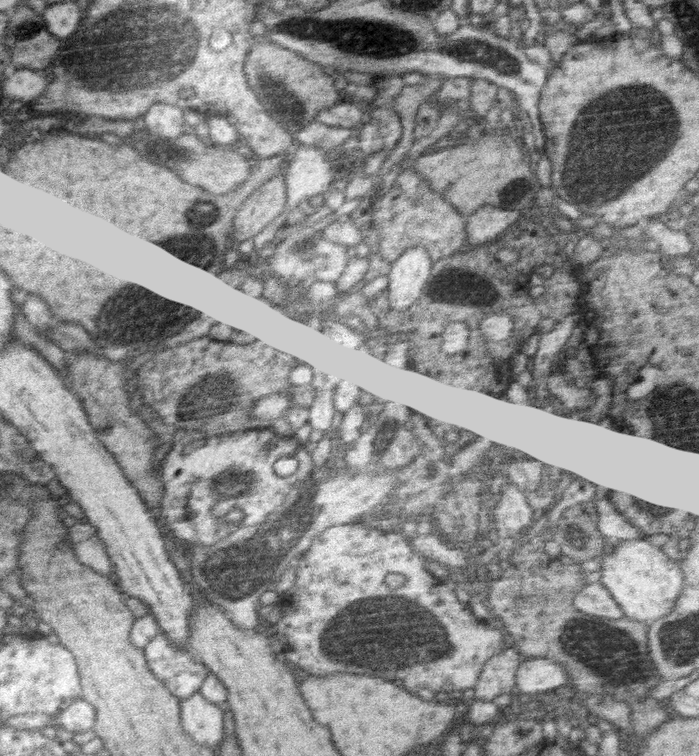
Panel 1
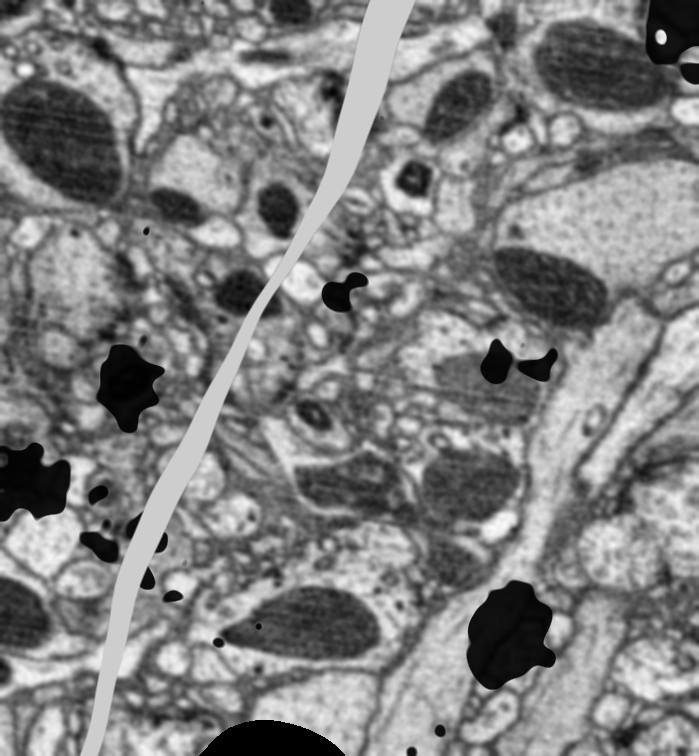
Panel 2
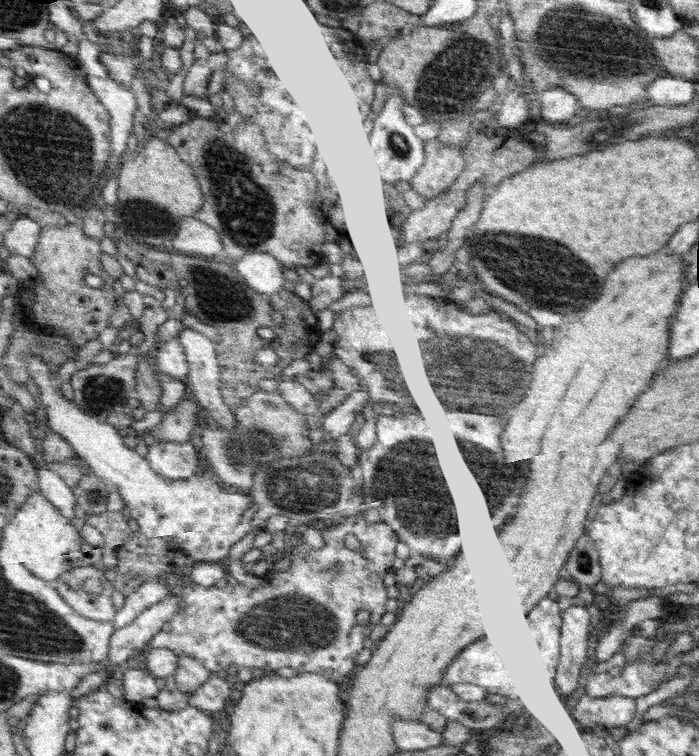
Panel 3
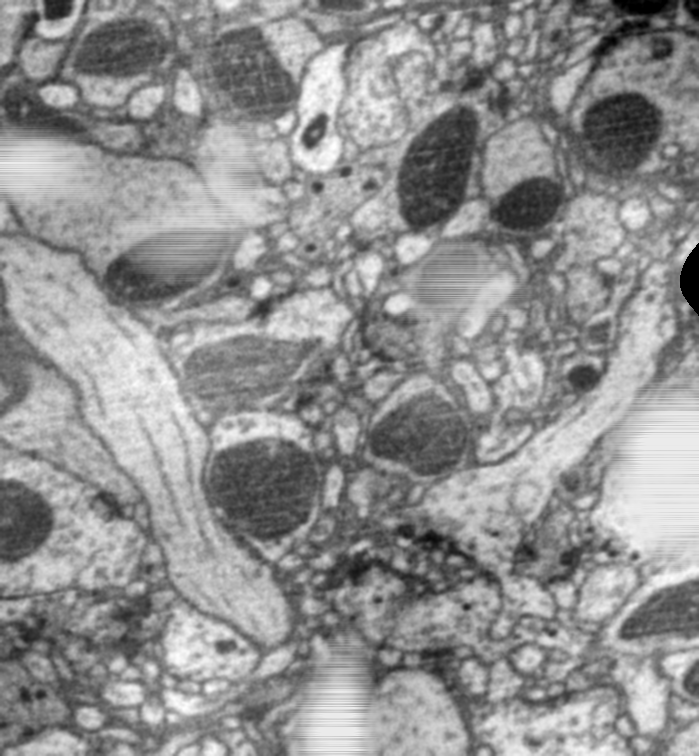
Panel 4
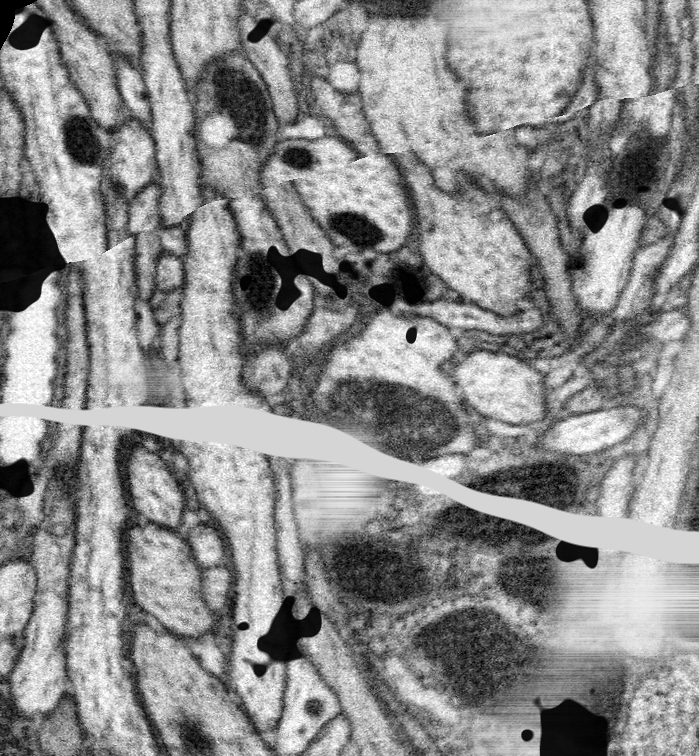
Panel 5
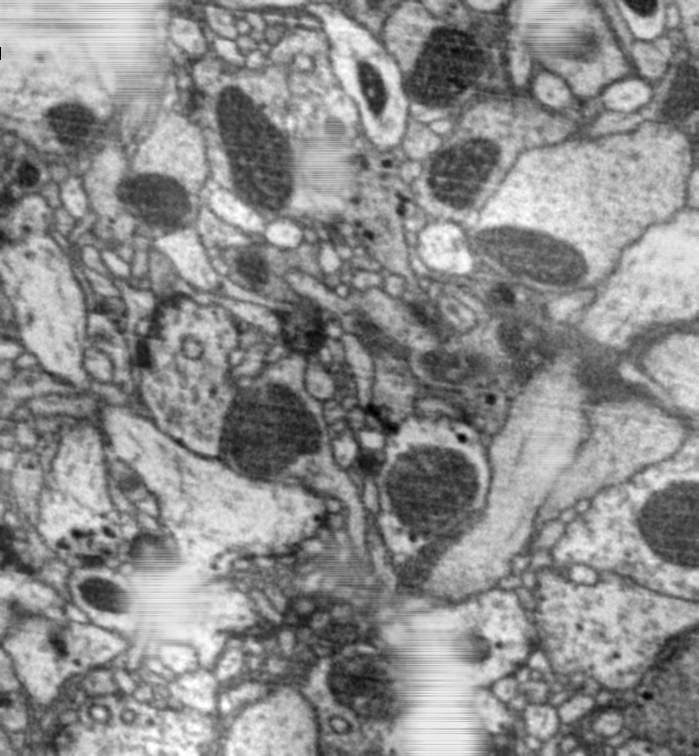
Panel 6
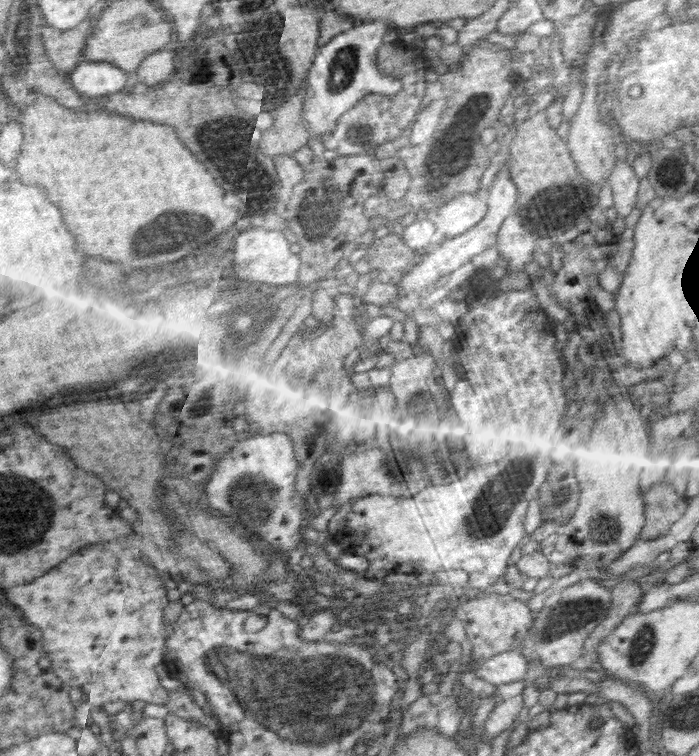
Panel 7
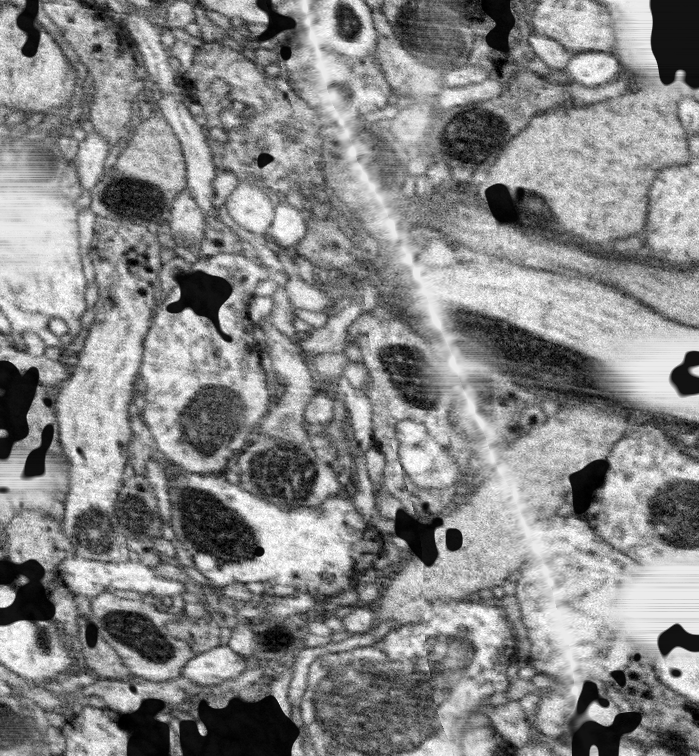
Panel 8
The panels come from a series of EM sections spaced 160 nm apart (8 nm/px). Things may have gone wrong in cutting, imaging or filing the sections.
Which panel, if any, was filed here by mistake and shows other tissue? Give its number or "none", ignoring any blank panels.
5

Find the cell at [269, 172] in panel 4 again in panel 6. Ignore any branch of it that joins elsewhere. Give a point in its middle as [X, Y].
[419, 142]

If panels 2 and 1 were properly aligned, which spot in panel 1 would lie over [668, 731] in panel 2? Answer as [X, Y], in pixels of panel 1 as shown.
[29, 741]

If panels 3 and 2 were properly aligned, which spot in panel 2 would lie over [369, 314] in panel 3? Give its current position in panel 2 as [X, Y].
[409, 313]

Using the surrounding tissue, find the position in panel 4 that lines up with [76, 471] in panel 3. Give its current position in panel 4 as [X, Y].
[593, 461]

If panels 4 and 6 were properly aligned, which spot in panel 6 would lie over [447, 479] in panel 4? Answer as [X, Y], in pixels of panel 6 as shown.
[251, 479]

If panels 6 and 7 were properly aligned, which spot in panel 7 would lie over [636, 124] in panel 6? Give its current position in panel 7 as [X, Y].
[72, 112]

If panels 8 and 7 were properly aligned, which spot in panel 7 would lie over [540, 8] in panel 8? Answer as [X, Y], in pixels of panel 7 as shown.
[162, 15]

